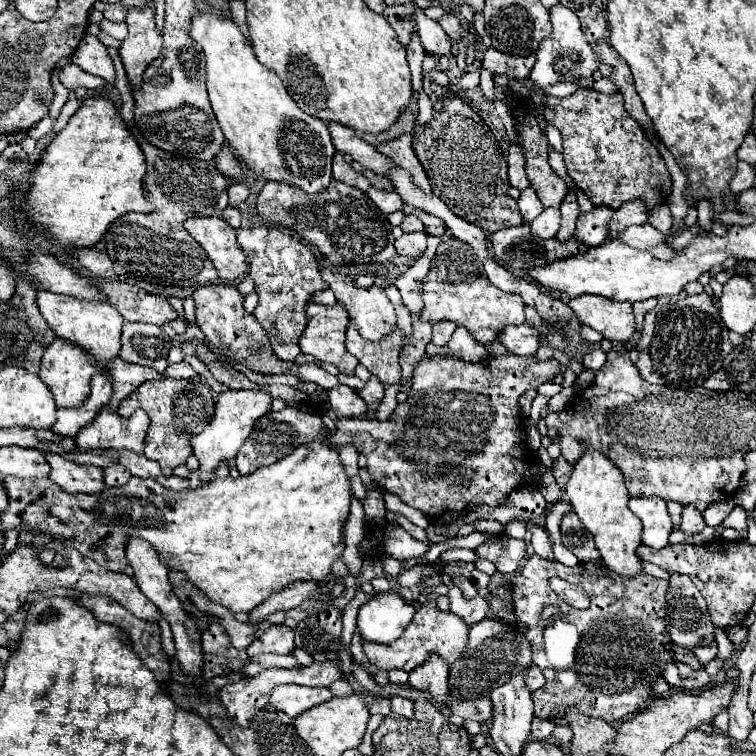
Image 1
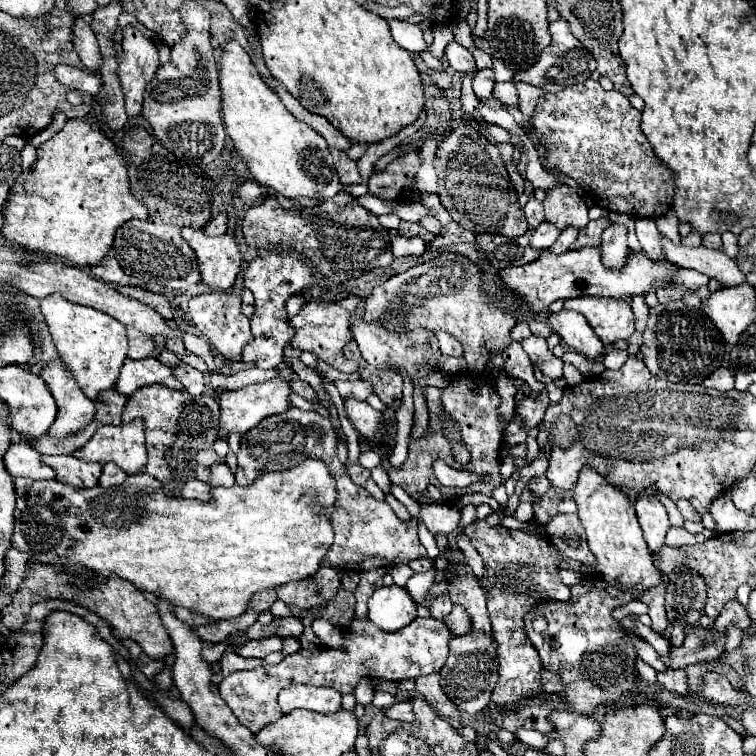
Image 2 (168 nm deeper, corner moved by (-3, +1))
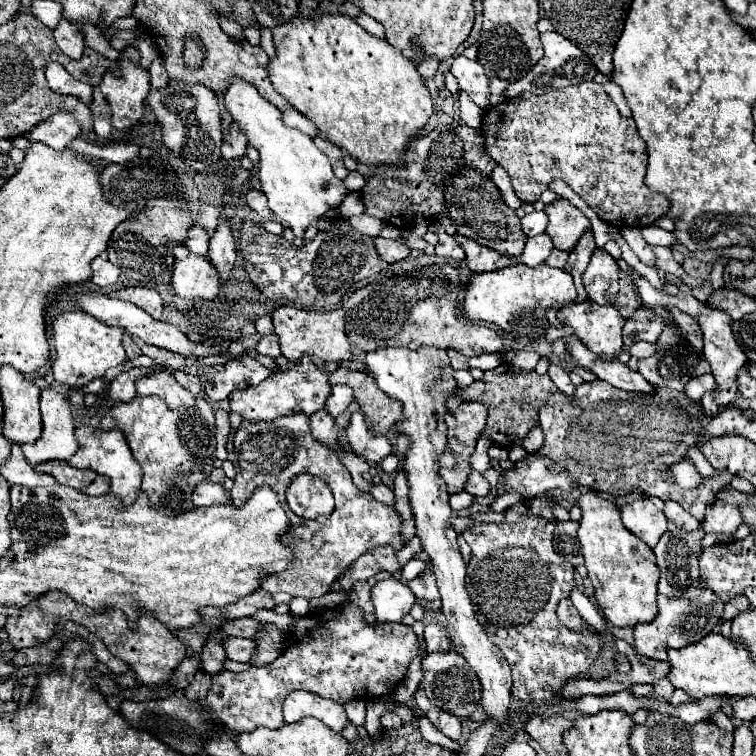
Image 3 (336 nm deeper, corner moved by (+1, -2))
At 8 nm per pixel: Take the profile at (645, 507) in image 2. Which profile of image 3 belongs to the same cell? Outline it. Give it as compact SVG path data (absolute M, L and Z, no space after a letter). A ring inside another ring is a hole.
M638 499L620 507L622 523L628 531L640 537L648 547L656 547L660 537L668 531L666 517L650 499Z

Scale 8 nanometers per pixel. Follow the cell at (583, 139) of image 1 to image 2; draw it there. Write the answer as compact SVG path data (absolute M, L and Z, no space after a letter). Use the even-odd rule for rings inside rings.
M588 78L558 94L544 94L536 104L536 118L530 120L530 126L548 150L548 166L574 178L596 206L626 212L634 218L658 218L672 208L674 176L654 156L640 130L640 112L624 94L606 92L596 80Z

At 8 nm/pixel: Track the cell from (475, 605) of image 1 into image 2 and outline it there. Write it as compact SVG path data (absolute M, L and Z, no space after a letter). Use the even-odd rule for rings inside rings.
M454 604L452 612L448 616L444 616L444 624L452 630L454 636L472 632L472 628L470 628L470 614L466 612L466 608L462 608L462 604Z

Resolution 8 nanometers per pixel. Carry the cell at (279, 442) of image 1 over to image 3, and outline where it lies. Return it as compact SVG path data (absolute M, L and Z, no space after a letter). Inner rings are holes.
M304 413L278 417L274 421L262 421L262 423L242 421L238 431L234 433L234 469L236 469L236 479L234 479L234 489L230 491L234 507L242 507L250 499L250 495L262 485L272 487L278 493L280 505L286 507L284 503L286 487L290 485L292 477L298 473L310 473L324 479L330 485L336 499L336 509L326 519L306 521L292 515L286 509L292 531L282 535L282 543L290 547L294 559L290 567L286 567L286 571L262 577L260 587L270 595L286 591L292 597L306 597L306 599L322 597L324 593L330 591L332 583L350 567L350 563L354 563L362 553L382 545L392 545L396 551L402 549L402 537L400 537L402 523L398 513L392 507L378 503L370 493L360 491L352 483L348 469L338 461L336 453L320 445L312 437L310 419Z

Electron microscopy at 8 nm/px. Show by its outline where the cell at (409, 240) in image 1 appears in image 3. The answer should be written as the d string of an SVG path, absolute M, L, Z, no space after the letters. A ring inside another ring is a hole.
M376 237L374 239L374 247L376 247L378 255L386 263L394 263L394 261L406 259L410 255L410 249L400 239L382 239L382 237Z

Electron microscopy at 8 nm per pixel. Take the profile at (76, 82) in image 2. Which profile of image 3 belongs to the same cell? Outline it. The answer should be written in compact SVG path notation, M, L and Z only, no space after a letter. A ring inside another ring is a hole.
M60 63L46 65L46 81L48 81L48 87L58 95L78 97L86 105L92 103L92 85L74 79Z

